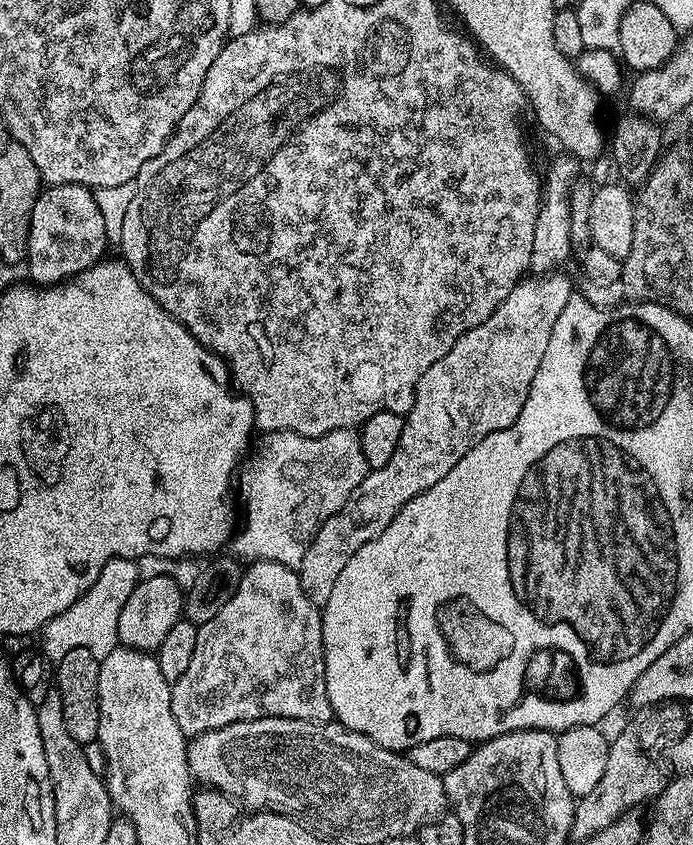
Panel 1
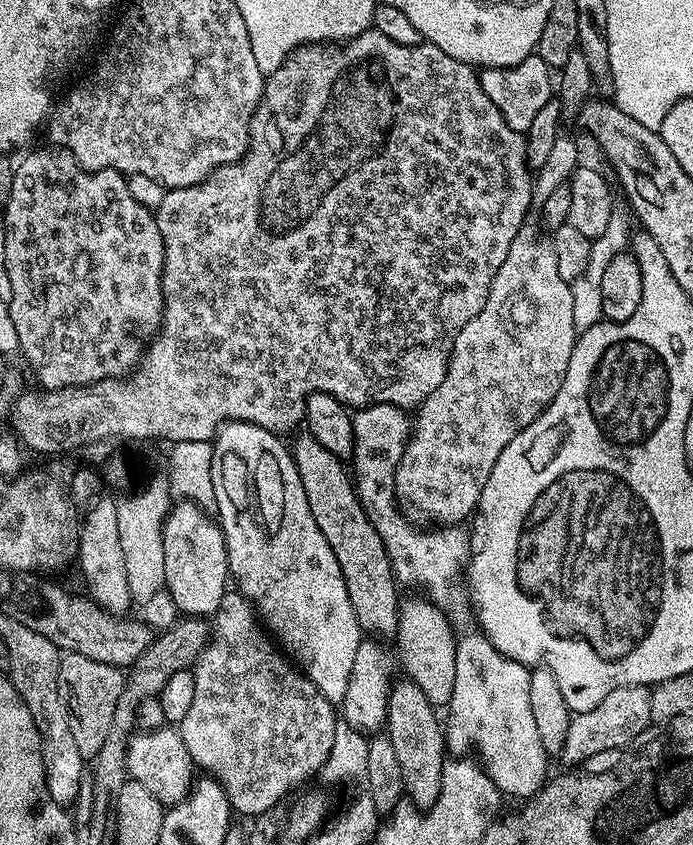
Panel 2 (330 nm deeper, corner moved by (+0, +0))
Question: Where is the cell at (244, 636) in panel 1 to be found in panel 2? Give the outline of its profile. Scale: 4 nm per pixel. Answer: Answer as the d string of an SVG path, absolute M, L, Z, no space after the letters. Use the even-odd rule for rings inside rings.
M229 590L225 592L222 602L210 617L208 644L202 650L202 654L196 659L194 665L194 703L191 704L186 718L180 720L178 731L182 742L186 742L186 750L190 754L193 765L196 765L199 769L200 767L206 768L210 771L207 773L218 774L219 782L224 787L224 793L227 794L228 800L232 804L233 813L240 815L241 812L244 816L255 818L262 815L263 812L271 812L277 807L275 804L291 788L296 787L307 776L319 773L327 760L327 755L330 754L337 719L338 712L333 704L322 695L318 690L318 686L314 686L314 682L310 682L310 678L304 675L299 667L294 666L293 661L277 647L273 637L262 627L261 621L258 619L258 613L253 608L252 603L246 597L241 596L239 591Z

